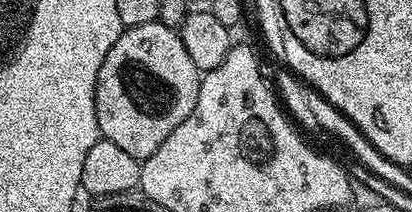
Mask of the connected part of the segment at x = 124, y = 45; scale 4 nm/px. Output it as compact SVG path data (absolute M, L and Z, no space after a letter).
M161 22L124 28L119 41L111 45L111 53L103 57L95 85L95 117L101 130L100 138L111 141L111 145L119 145L119 149L131 153L138 161L151 157L151 153L191 117L191 109L195 109L195 101L199 101L201 77L202 72L198 71L195 61L191 61L187 45L183 45L174 28Z

